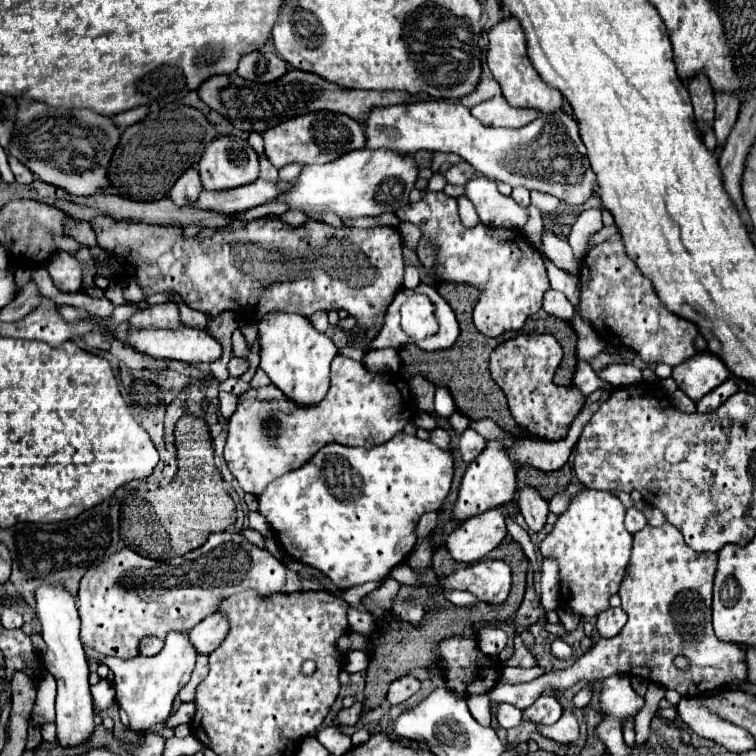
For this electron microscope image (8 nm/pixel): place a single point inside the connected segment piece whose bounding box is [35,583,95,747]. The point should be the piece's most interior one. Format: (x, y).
(65, 659)

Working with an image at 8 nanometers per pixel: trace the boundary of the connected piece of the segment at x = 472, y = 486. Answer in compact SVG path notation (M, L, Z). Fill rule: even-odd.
M493 443L493 445L485 447L483 453L475 461L469 463L469 467L461 479L457 501L449 513L451 521L461 523L473 515L493 509L495 505L509 503L515 493L515 469L517 469L517 465L507 457L507 453L503 451L503 445Z

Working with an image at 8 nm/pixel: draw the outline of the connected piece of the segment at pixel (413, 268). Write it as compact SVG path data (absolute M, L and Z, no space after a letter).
M405 261L405 287L407 289L415 289L417 285L419 285L421 281L419 281L419 269L417 269L417 265L413 265L411 261Z

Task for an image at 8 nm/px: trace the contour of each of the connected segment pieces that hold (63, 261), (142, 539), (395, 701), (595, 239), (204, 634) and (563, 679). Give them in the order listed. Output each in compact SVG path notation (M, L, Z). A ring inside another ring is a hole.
M61 251L59 257L53 257L51 261L47 261L47 271L59 291L65 291L65 293L81 291L83 269L73 255Z
M183 415L175 425L178 469L173 483L157 491L133 489L121 505L121 541L135 553L169 561L201 547L214 532L227 531L235 523L235 503L221 487L221 473L215 467L209 425L195 415Z
M405 675L391 683L387 693L387 701L389 700L391 705L401 705L417 689L419 689L419 679L411 677L411 675Z
M615 224L611 226L604 226L600 231L595 233L595 235L593 235L593 237L590 239L587 251L589 251L591 247L594 247L599 243L608 240L608 238L610 238L611 236L613 236L618 232L619 230Z
M213 613L211 617L203 619L199 625L195 625L193 629L189 629L187 631L187 639L191 641L191 645L201 655L209 655L225 639L227 627L229 627L227 619L221 613Z
M669 522L662 526L647 525L633 535L633 553L627 573L619 587L621 609L629 615L619 635L599 639L571 667L545 673L529 683L509 685L499 683L489 691L495 703L511 703L519 709L531 707L543 691L563 691L577 681L599 681L621 673L649 677L661 687L673 689L683 697L707 693L717 687L735 687L735 681L745 681L745 649L737 643L719 641L711 627L711 587L717 567L715 553L693 551L679 530ZM675 655L691 659L689 671L679 671L673 665Z

